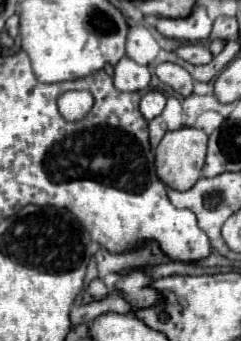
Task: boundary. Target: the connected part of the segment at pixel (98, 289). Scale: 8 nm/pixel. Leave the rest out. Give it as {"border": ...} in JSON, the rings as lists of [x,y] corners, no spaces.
{"border":[[[95,278],[95,280],[87,286],[87,290],[83,292],[83,302],[87,304],[87,302],[93,302],[93,300],[103,300],[107,294],[109,294],[109,290],[105,288],[103,280],[101,280],[101,278]]]}

